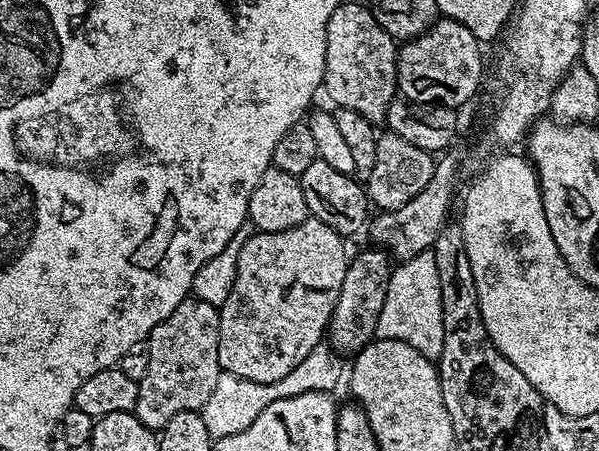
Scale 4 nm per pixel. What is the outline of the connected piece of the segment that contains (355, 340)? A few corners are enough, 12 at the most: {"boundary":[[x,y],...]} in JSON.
{"boundary":[[349,260],[327,344],[355,355],[376,337],[393,262]]}

